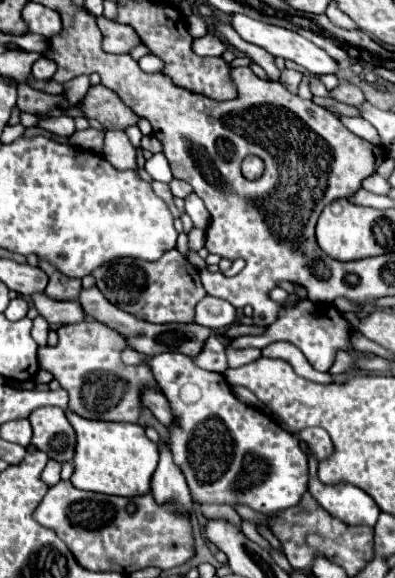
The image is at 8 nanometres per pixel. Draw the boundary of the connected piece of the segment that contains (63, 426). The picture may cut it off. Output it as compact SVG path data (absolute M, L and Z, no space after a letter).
M44 406L28 416L32 424L32 446L48 454L50 460L70 462L76 448L76 434L62 408Z

